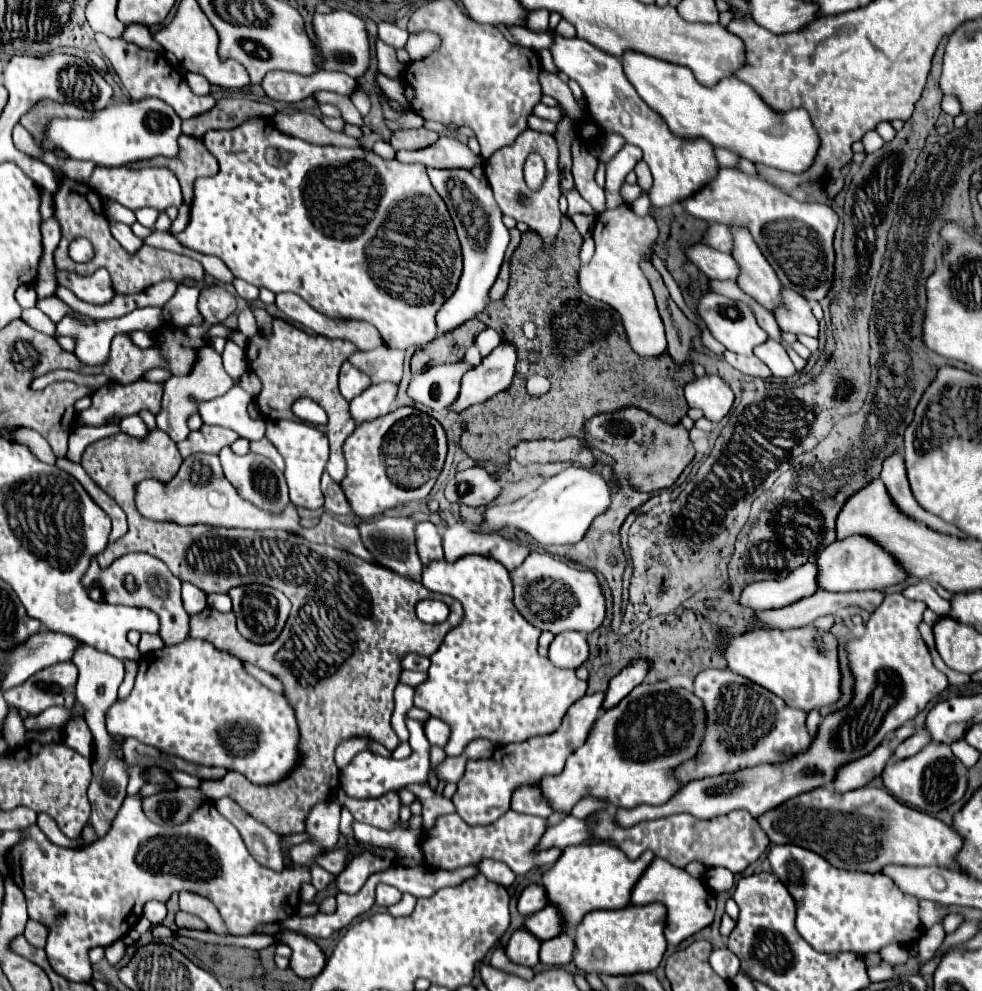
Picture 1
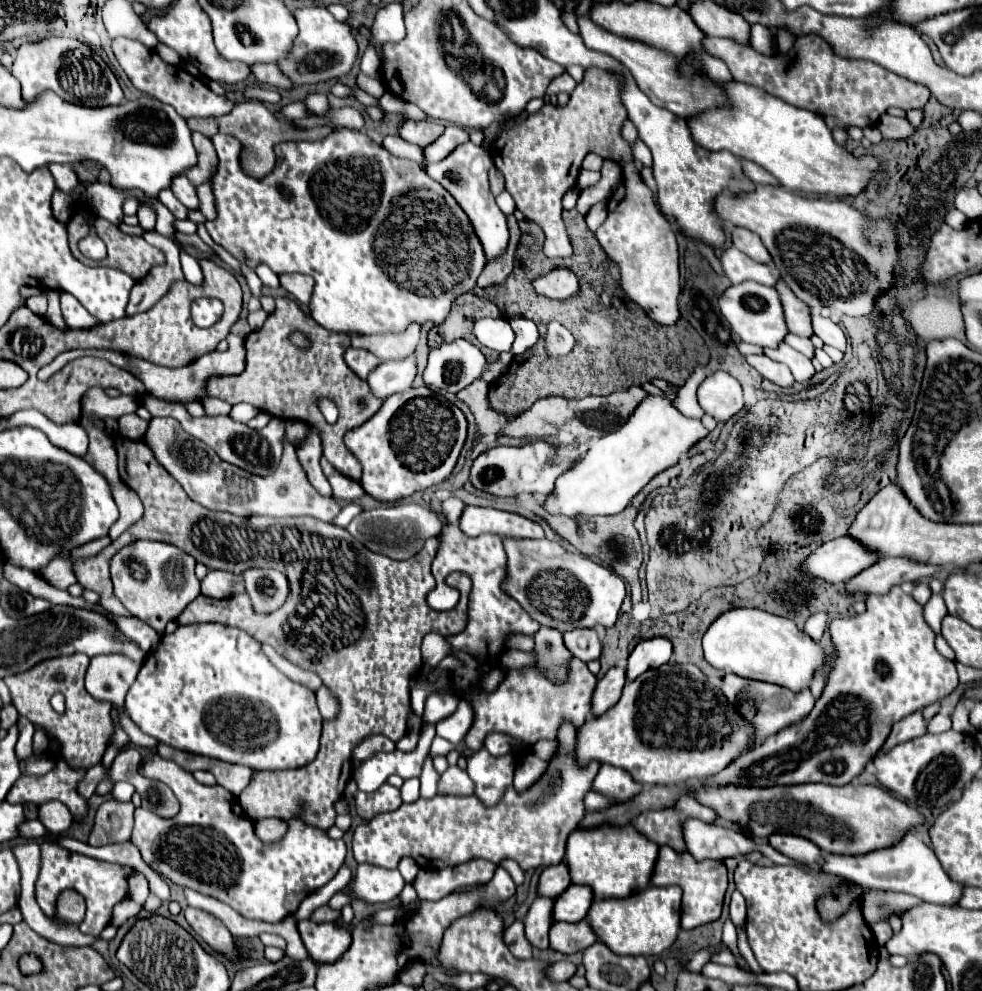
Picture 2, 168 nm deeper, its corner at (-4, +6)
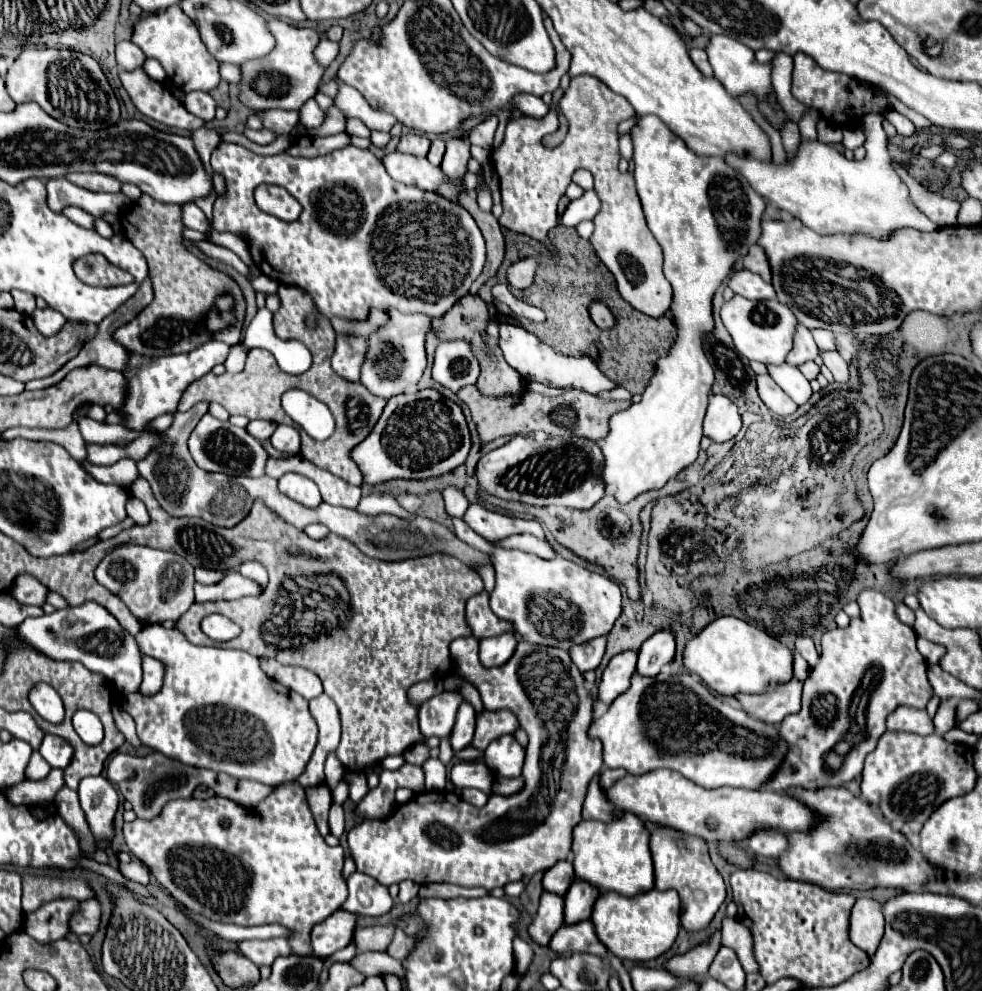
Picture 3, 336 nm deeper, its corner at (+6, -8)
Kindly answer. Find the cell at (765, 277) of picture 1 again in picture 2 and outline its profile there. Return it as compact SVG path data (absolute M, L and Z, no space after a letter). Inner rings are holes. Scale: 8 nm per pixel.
M779 281L777 283L777 291L781 295L783 301L783 309L785 309L785 321L791 333L799 335L799 337L813 337L813 327L811 327L811 309L809 305L801 303L801 299L797 299L793 295L793 291Z

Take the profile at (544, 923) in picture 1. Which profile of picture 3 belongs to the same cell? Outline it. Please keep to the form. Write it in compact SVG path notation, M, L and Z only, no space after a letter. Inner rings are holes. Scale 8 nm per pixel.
M575 883L565 893L565 925L587 921L591 915L591 903L595 903L599 891L591 891L587 883Z

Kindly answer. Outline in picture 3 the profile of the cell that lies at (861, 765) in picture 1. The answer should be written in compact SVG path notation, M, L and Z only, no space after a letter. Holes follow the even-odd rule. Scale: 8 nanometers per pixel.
M897 707L893 715L887 719L889 731L907 731L915 735L931 735L933 721L927 717L927 711L919 711L913 707Z

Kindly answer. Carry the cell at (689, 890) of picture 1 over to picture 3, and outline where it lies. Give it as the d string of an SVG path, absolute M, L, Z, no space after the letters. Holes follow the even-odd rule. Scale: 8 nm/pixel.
M657 829L651 833L651 855L655 865L655 889L675 889L681 899L681 927L685 931L705 929L721 903L725 901L723 877L715 871L707 845L699 837L679 833L675 829Z

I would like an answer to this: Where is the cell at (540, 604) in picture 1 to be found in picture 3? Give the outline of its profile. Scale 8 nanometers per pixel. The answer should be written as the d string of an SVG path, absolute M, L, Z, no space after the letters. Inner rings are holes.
M453 519L453 525L455 525L457 537L463 543L467 543L469 547L491 557L491 563L495 567L495 589L491 591L491 609L497 617L513 621L525 641L535 643L535 645L569 649L573 645L581 645L585 641L607 635L611 631L615 619L621 613L621 591L613 579L597 575L585 567L579 567L579 565L563 559L563 557L541 559L541 557L521 551L521 549L499 547L497 543L489 543L483 537L475 535L475 531L471 531L467 525L463 525L463 519Z

